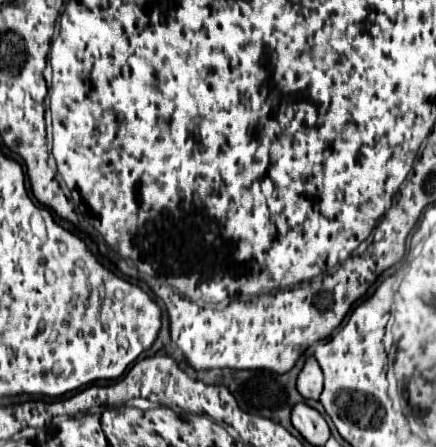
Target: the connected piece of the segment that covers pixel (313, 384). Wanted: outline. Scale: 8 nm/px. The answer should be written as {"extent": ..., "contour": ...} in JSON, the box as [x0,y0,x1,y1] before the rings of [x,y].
{"extent":[296,356,322,400],"contour":[[[312,356],[306,358],[306,362],[298,374],[298,380],[296,380],[296,388],[306,400],[308,398],[318,400],[318,396],[322,392],[322,370]]]}

